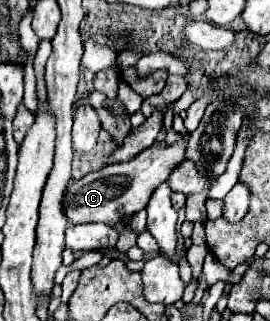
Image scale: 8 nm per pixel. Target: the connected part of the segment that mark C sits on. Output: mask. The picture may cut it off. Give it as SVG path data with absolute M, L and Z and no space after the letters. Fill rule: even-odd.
M180 135L180 141L172 147L168 147L166 143L154 143L152 147L130 159L130 163L116 163L112 167L102 167L100 171L88 173L80 181L72 183L66 191L64 209L68 221L70 223L100 221L114 225L120 219L138 213L140 209L146 207L152 191L170 177L170 171L178 167L180 161L184 161L184 149L186 149L186 141Z

